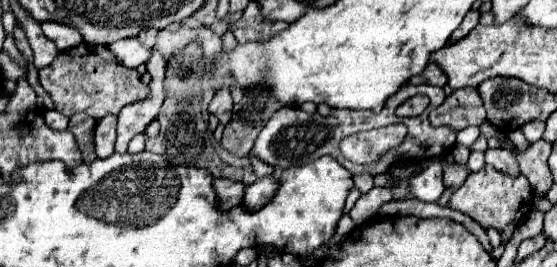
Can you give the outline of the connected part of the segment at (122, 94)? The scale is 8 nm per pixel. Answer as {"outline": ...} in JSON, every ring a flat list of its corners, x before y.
{"outline":[[78,44,60,52,52,64,38,70,42,88,54,98,54,108,64,116,86,112,100,120,106,114,118,114,122,106,148,96,148,86,140,82,140,74,134,68,122,66,106,46]]}

